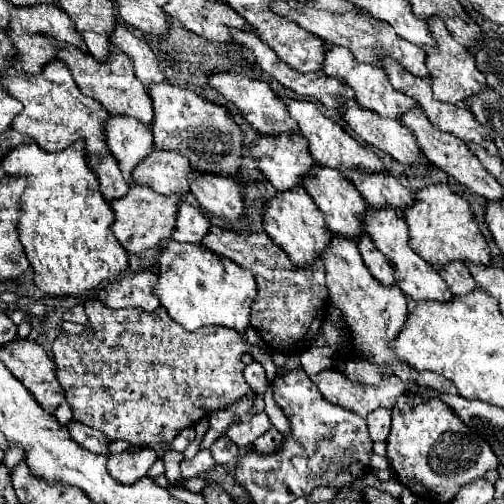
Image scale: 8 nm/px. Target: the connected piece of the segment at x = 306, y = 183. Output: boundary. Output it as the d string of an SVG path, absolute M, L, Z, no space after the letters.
M314 165L314 175L306 175L306 179L302 181L302 187L308 191L308 195L314 199L318 209L324 213L326 225L332 233L340 233L342 237L350 237L350 239L356 239L362 233L362 223L358 221L358 215L366 207L366 201L358 193L358 189L350 181L346 181L342 171Z

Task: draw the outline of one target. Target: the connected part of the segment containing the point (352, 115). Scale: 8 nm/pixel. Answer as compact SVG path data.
M346 101L340 107L340 113L352 131L360 135L368 145L378 147L400 163L428 165L426 157L422 157L418 149L414 135L398 119L374 115L374 111L364 109L358 105L358 101Z

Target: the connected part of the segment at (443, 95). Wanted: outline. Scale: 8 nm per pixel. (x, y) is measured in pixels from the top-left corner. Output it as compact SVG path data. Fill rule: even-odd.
M428 17L426 23L428 23L428 31L430 31L432 39L436 41L432 47L430 47L430 45L422 47L424 53L426 53L426 67L428 67L428 71L430 71L430 81L432 81L432 89L434 89L434 99L438 99L438 101L448 101L448 103L454 103L454 105L462 105L468 95L474 95L474 93L482 91L482 87L486 85L484 75L478 71L478 67L476 67L476 63L474 63L474 57L468 53L468 49L466 49L464 45L456 43L456 49L454 49L454 39L452 39L452 35L446 31L442 19L438 19L438 17Z

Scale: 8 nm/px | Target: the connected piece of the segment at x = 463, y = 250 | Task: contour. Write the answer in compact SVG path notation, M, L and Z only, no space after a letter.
M426 185L416 191L412 207L404 209L404 221L410 233L410 247L430 265L446 265L454 259L472 263L490 263L490 249L468 203L448 185Z

